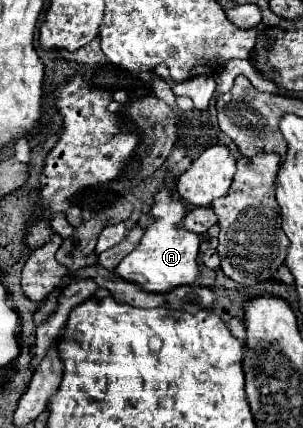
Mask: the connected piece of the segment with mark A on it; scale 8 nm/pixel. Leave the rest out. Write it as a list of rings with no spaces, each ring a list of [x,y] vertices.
[[[165,187],[155,195],[155,203],[151,205],[151,215],[155,217],[155,223],[145,229],[141,243],[113,269],[113,273],[127,279],[129,283],[135,283],[143,291],[153,291],[153,293],[167,293],[179,285],[195,283],[201,277],[201,269],[197,263],[201,241],[197,233],[177,227],[177,223],[181,223],[185,215],[183,201],[177,199],[169,187]]]

